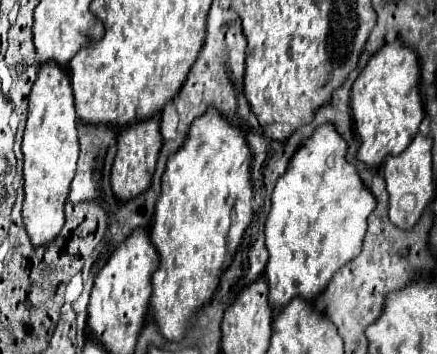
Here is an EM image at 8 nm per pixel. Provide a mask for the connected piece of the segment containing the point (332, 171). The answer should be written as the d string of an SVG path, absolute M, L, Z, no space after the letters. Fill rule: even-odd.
M325 123L297 149L273 189L271 211L265 221L269 251L265 279L273 307L283 307L293 297L313 301L323 293L333 275L361 253L367 217L373 213L377 199L363 185L357 169L347 163L345 155L345 139L333 123ZM331 155L333 163L329 165Z

